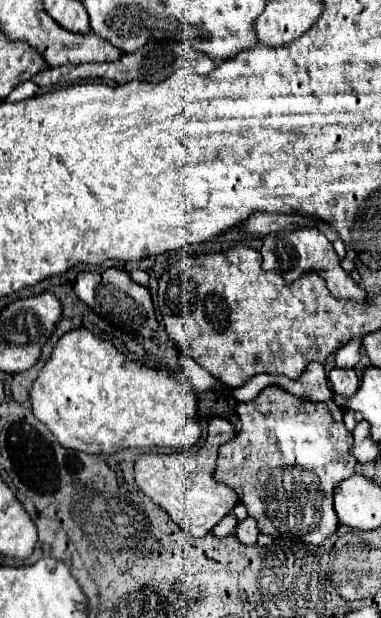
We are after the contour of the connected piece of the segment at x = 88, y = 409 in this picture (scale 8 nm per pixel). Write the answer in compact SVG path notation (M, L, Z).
M87 329L65 333L53 349L51 359L39 371L31 389L33 415L43 421L57 441L83 453L113 453L129 447L193 447L199 437L199 403L189 377L175 379L165 371L147 367L138 360L127 359L109 341L97 339Z

